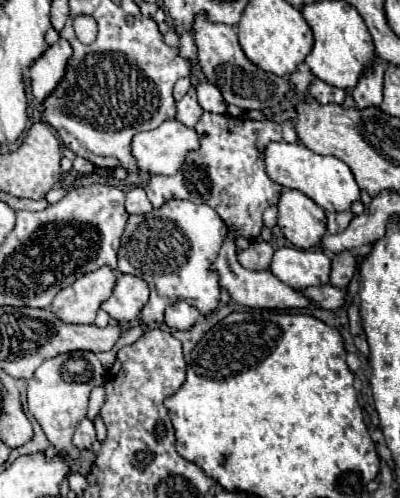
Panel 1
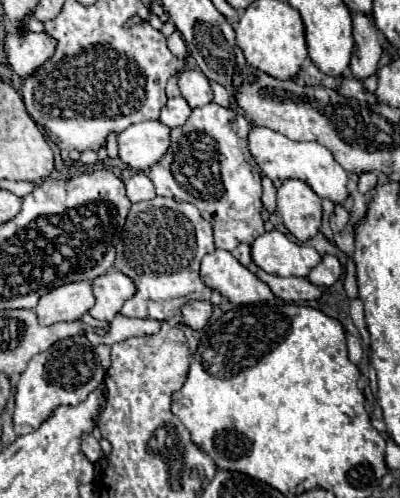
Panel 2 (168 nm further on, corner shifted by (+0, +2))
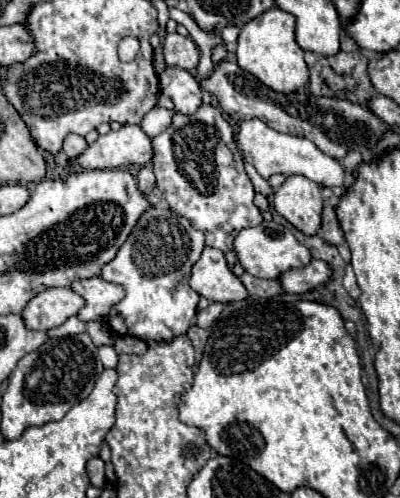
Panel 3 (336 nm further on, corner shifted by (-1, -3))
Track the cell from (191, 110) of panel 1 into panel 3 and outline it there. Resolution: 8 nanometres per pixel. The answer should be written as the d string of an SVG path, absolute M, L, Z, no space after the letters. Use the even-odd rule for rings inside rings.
M153 107L145 115L141 127L149 137L157 137L159 133L163 133L163 129L167 129L167 125L171 125L173 115L175 115L175 111L169 111L169 109L163 109L163 107Z

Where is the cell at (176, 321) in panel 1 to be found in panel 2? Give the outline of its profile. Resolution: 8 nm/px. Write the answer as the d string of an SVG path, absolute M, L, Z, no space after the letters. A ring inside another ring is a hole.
M190 300L182 306L182 322L194 330L202 330L212 314L212 304L210 302L196 302Z

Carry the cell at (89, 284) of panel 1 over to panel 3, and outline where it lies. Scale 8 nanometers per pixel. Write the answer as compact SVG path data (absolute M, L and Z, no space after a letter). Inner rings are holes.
M71 287L47 289L27 303L23 309L23 319L27 329L49 331L63 325L69 317L77 315L83 305L83 297L79 297Z

